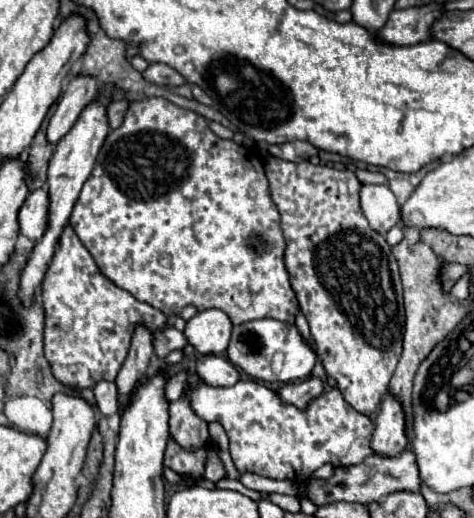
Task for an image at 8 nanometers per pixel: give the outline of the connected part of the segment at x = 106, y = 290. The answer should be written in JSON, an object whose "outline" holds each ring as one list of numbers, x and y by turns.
{"outline":[[66,226,56,254,46,272,42,286,44,322,44,354,54,378,76,390,92,388,100,380,114,380,122,362,126,360,132,334,136,326,146,326,150,332,162,330,168,318,136,300,130,292,118,288,98,270,90,252,82,246,72,226]]}

